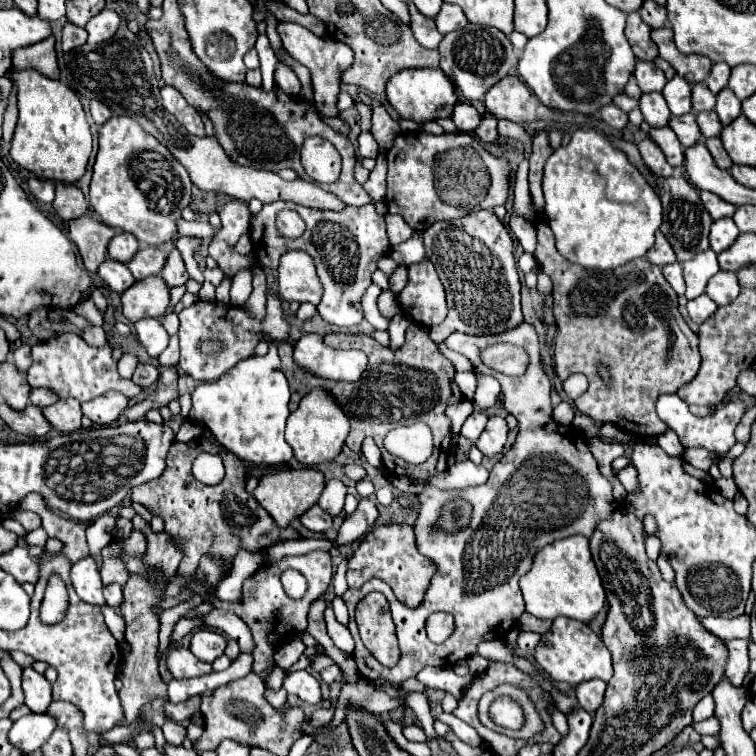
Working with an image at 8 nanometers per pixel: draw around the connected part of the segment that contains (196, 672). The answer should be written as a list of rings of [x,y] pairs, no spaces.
[[[175,647],[167,656],[167,666],[173,678],[195,678],[213,671],[212,664],[195,662],[195,656],[188,647]]]

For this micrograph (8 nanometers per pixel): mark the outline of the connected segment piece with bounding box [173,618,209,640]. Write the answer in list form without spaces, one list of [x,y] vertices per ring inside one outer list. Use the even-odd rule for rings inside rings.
[[[181,618],[181,620],[175,624],[173,636],[175,636],[175,640],[179,640],[179,638],[183,638],[185,634],[195,632],[195,630],[199,630],[199,628],[209,628],[209,626],[205,626],[201,618],[193,618],[193,620],[189,620],[189,618]]]

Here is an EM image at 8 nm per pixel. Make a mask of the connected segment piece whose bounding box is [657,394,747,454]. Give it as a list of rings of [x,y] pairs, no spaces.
[[[663,394],[657,400],[657,414],[659,418],[679,436],[679,442],[683,444],[683,448],[707,448],[709,452],[719,452],[725,454],[729,452],[729,448],[735,444],[735,436],[733,430],[739,424],[739,420],[743,418],[747,406],[741,398],[733,398],[729,402],[721,402],[715,408],[715,414],[709,418],[695,418],[687,404],[677,396],[677,394]]]

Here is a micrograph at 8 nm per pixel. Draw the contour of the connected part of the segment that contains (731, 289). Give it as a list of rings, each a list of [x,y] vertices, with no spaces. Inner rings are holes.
[[[717,272],[709,282],[705,294],[717,304],[717,306],[727,306],[731,304],[737,294],[739,294],[739,284],[737,284],[737,274],[733,272]]]

